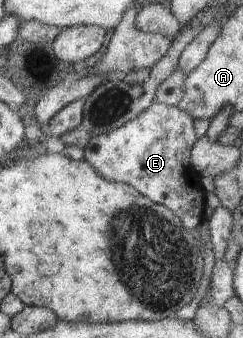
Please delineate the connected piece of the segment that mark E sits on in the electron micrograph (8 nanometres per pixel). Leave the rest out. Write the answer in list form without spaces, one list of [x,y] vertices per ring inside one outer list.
[[[158,101],[142,114],[107,134],[92,136],[83,147],[84,160],[109,182],[132,186],[141,196],[171,209],[187,230],[194,231],[205,217],[201,175],[193,171],[191,149],[197,140],[194,118],[176,106]]]

